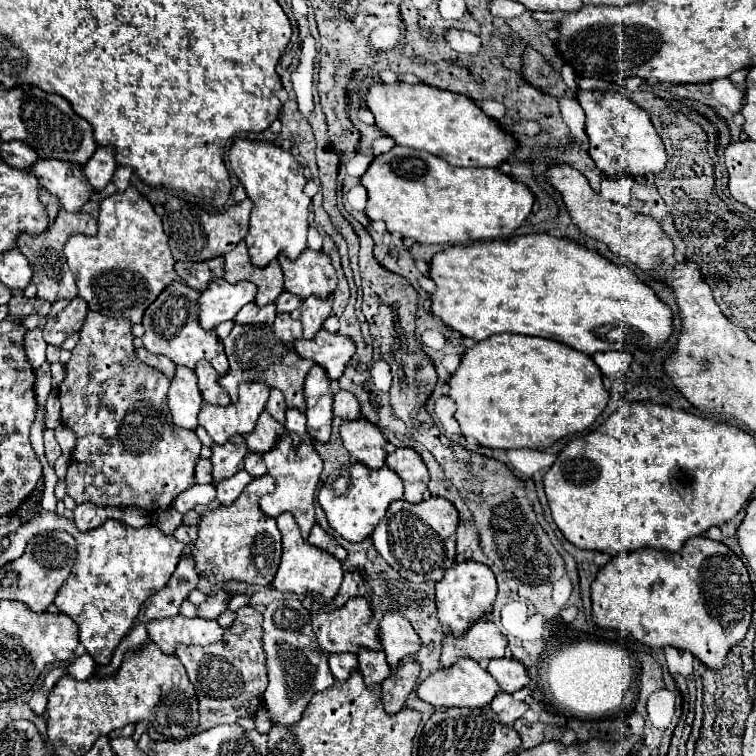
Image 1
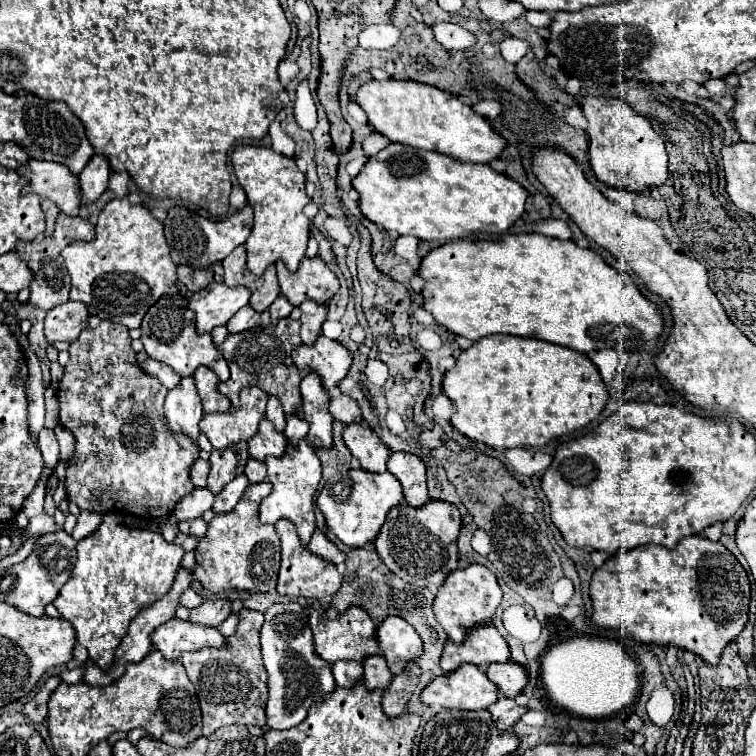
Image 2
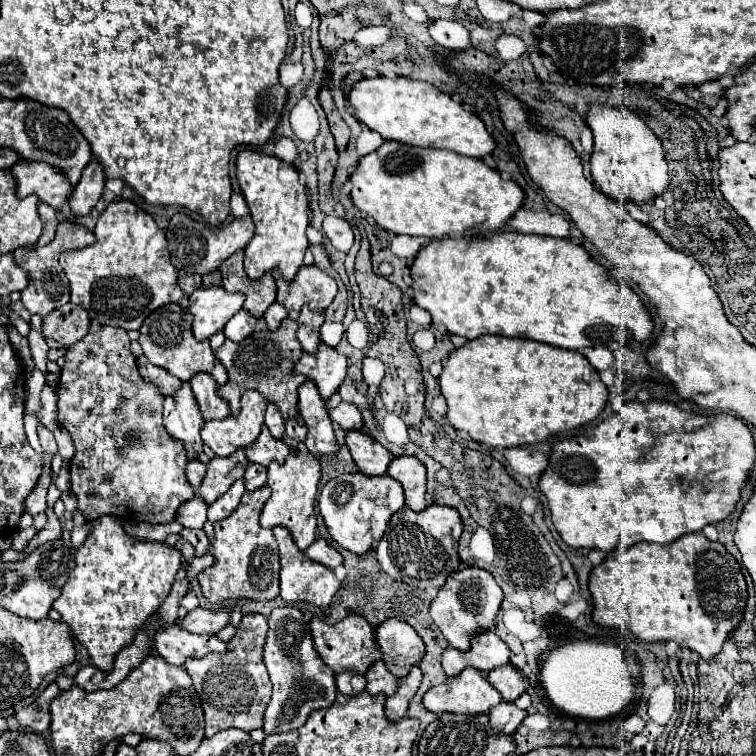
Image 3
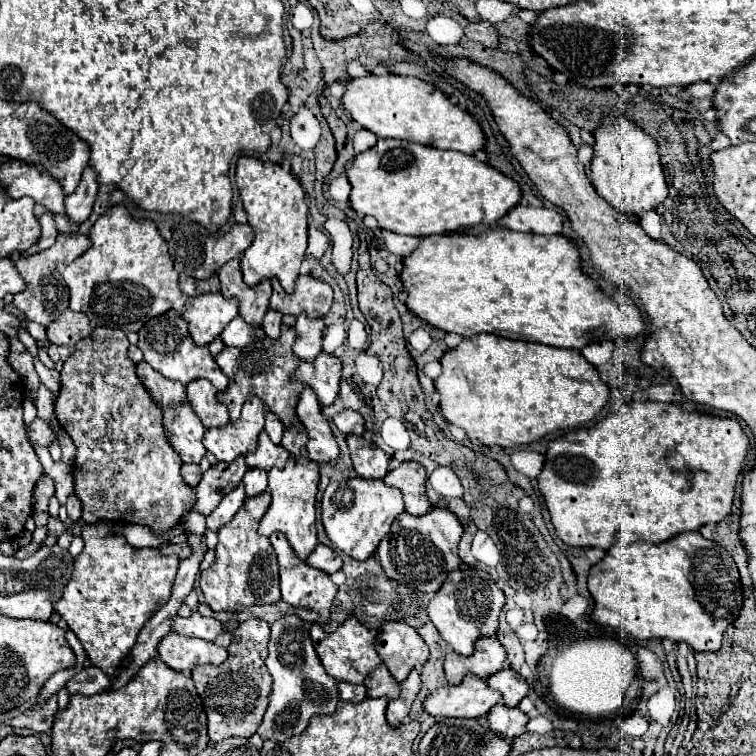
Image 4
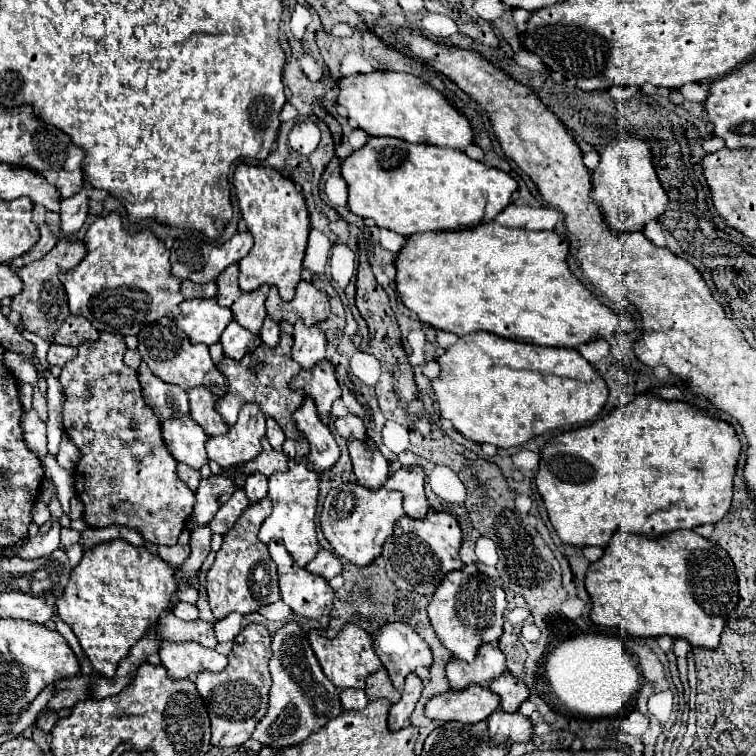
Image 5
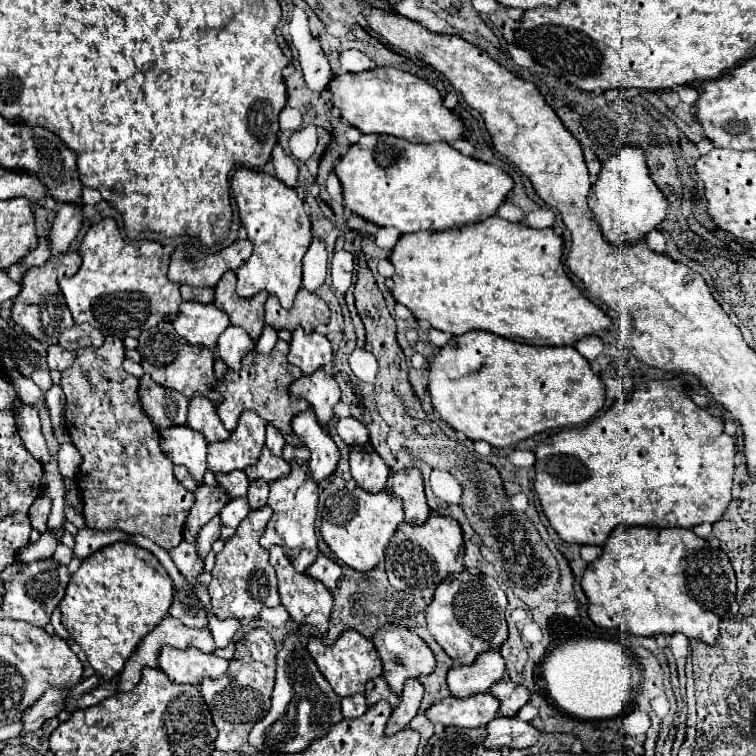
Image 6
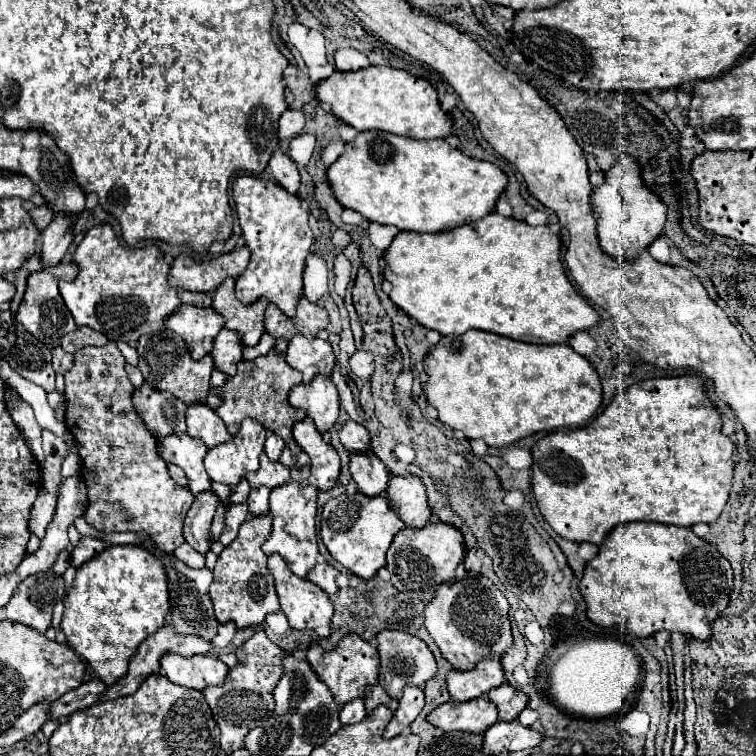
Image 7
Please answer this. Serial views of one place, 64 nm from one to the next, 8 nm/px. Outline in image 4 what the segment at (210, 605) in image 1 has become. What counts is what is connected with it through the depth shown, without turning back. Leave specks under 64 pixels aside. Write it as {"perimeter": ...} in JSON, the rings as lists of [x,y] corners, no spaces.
{"perimeter":[[[194,610],[192,616],[188,616],[188,618],[176,616],[172,630],[178,632],[178,634],[184,634],[184,636],[214,640],[216,634],[222,630],[222,622],[216,620],[216,618],[206,618],[198,610]]]}

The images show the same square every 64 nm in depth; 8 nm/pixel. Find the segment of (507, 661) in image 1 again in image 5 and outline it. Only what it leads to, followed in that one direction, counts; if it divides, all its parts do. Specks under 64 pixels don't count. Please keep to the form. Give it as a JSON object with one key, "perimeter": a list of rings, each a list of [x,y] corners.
{"perimeter":[[[510,672],[492,680],[490,690],[500,696],[500,708],[506,712],[516,712],[518,706],[528,698],[526,684],[518,678],[514,678]]]}

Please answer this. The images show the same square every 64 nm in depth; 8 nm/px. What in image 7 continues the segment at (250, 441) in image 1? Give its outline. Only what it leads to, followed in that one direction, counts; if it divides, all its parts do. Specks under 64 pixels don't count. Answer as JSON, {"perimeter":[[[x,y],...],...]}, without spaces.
{"perimeter":[[[262,452],[260,456],[260,468],[256,472],[248,472],[248,482],[252,488],[256,486],[268,486],[268,488],[276,488],[280,484],[286,484],[290,480],[290,468],[286,468],[280,462],[272,462],[266,452]]]}

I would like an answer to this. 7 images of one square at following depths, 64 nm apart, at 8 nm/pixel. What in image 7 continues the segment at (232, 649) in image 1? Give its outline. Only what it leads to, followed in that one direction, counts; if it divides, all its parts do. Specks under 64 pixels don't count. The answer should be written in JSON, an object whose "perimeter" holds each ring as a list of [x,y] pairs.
{"perimeter":[[[264,630],[254,632],[238,650],[238,664],[234,668],[230,668],[228,672],[228,680],[224,680],[224,684],[220,686],[212,686],[204,690],[204,698],[214,714],[214,720],[222,732],[220,736],[220,748],[226,754],[232,754],[234,750],[244,746],[244,736],[248,734],[248,730],[260,726],[274,710],[274,686],[282,676],[282,656],[284,650],[280,646],[276,646],[266,634]]]}

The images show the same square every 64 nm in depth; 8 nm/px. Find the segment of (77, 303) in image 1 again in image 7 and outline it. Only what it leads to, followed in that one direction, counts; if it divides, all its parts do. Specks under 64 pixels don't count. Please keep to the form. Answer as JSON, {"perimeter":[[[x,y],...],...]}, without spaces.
{"perimeter":[[[76,328],[74,332],[70,332],[68,336],[62,338],[62,348],[70,354],[74,354],[76,350],[84,348],[84,346],[104,346],[108,342],[108,338],[102,332],[96,332],[92,328]]]}

